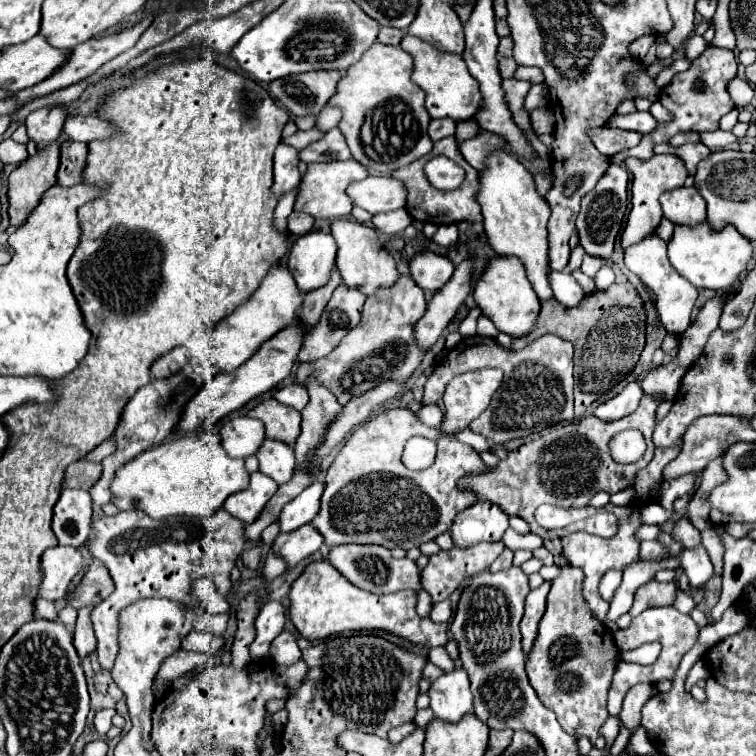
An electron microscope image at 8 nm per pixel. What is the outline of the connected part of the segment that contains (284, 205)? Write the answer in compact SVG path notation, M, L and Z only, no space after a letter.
M298 187L292 189L292 191L288 191L288 193L284 193L284 195L280 197L280 201L278 201L276 211L274 211L274 223L276 223L276 227L282 229L282 231L286 231L286 227L284 227L284 217L288 217L288 215L293 212L297 193Z

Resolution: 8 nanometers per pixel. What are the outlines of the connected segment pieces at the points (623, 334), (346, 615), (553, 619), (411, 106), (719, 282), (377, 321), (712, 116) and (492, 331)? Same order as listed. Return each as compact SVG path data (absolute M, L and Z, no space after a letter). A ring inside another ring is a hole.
M614 283L606 291L594 291L586 295L576 307L564 309L564 305L560 305L556 299L542 301L542 311L536 329L522 339L514 339L512 349L522 349L548 333L568 339L574 345L574 403L576 417L580 419L590 403L594 403L616 383L620 383L638 363L640 351L644 349L646 341L642 299L630 283Z
M328 561L310 563L290 589L290 619L302 637L326 639L344 631L384 631L410 641L416 647L438 647L448 639L446 623L434 623L416 613L416 591L404 589L388 595L368 593L344 579Z
M570 565L560 567L560 575L552 579L546 613L540 621L540 631L526 663L526 673L540 701L556 713L562 729L596 743L600 727L608 719L606 693L622 657L614 645L612 631L594 619L582 597L582 583L584 571Z
M374 43L360 63L352 65L340 79L340 91L330 99L330 105L342 109L342 121L338 127L346 135L352 157L368 167L370 173L390 175L392 171L420 159L432 151L432 139L428 135L430 115L424 107L424 91L410 79L414 59L402 47ZM364 121L372 121L374 143L364 145L360 131Z
M700 223L696 227L676 227L672 241L668 243L668 257L674 269L688 279L696 289L712 289L726 291L730 289L748 267L752 259L752 245L746 237L742 237L736 227L726 225L722 231L712 229L708 223Z
M400 275L392 287L380 287L374 295L368 297L362 311L362 321L342 339L342 343L330 355L318 359L312 365L298 367L300 383L304 383L312 371L316 379L320 379L320 383L324 383L324 387L328 387L344 405L348 399L376 387L378 381L406 381L426 353L414 339L414 325L424 313L424 291L414 285L409 276Z
M710 45L698 59L694 59L694 63L688 71L676 73L670 81L670 85L660 89L658 99L674 115L674 121L668 125L658 125L658 129L652 135L644 135L636 147L612 157L612 163L622 165L626 157L636 157L640 161L648 161L654 155L654 151L652 151L654 145L666 143L672 135L676 135L680 131L698 131L698 133L716 131L720 117L734 109L734 103L726 91L726 81L732 79L732 75L736 75L736 67L738 67L738 63L730 49L718 49L718 47ZM698 81L702 81L702 87L696 87Z
M480 317L478 319L478 333L482 335L482 337L492 337L492 339L496 339L496 335L498 335L498 329L492 325L492 321L488 319L488 317Z

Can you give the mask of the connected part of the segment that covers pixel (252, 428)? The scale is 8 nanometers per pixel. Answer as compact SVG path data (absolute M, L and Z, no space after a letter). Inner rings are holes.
M236 417L222 425L220 429L222 445L230 457L250 457L256 455L262 441L266 439L264 423L252 417Z

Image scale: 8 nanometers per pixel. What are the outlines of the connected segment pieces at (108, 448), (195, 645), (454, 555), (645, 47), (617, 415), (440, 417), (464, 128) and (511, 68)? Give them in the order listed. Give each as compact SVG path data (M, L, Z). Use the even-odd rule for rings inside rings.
M114 435L112 437L108 437L108 439L104 439L92 453L88 453L88 457L86 459L96 459L96 461L102 461L104 457L108 457L108 455L112 455L116 451L116 441L114 441Z
M192 631L180 643L182 651L196 651L206 655L216 655L222 651L222 637L206 631Z
M478 543L466 549L452 547L450 551L440 551L438 555L430 557L430 563L422 569L422 585L432 595L432 601L444 601L454 589L458 589L468 577L474 577L478 573L484 573L492 561L504 551L504 543Z
M644 35L630 44L630 53L633 57L636 57L638 61L642 62L642 59L648 53L649 48L655 41L654 35Z
M628 383L624 387L622 393L618 393L614 399L602 403L596 407L594 415L602 421L618 421L630 413L634 413L640 405L640 399L642 399L642 391L640 391L640 383Z
M430 403L430 405L424 405L416 415L420 417L422 423L438 429L438 427L442 425L442 421L444 421L444 413L438 409L438 405L432 403ZM430 405L432 405L432 407L430 407Z
M460 121L456 129L456 139L464 141L468 139L468 135L476 135L476 131L478 131L478 125L474 121Z
M500 37L500 45L498 45L498 69L502 79L512 77L516 71L516 61L512 59L512 39L510 37Z

